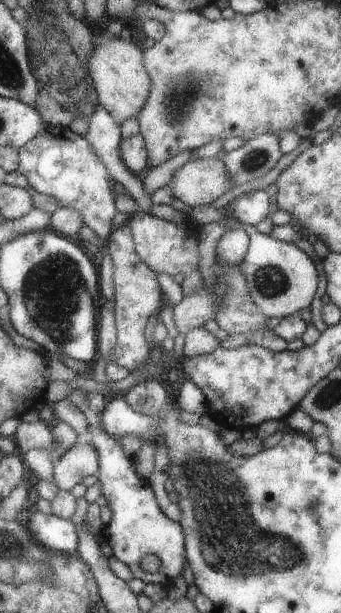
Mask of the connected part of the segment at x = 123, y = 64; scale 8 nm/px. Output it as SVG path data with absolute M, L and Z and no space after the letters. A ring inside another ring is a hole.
M121 36L108 40L103 39L102 43L97 46L95 41L95 50L90 60L91 74L94 76L102 105L108 108L108 111L112 113L119 124L121 124L124 119L128 119L128 117L138 119L139 113L143 110L143 107L147 105L147 99L150 98L152 78L147 70L145 55L146 51L138 47L134 41L126 41L126 39Z

